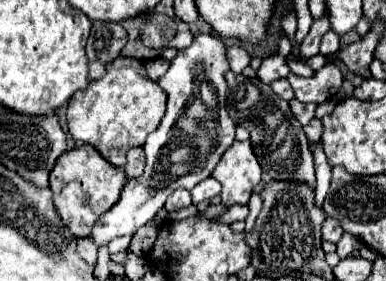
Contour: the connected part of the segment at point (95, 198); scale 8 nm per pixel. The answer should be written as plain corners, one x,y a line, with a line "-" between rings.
83,144
59,158
49,182
61,220
77,238
87,238
91,234
91,226
119,200
119,194
127,184
127,176
121,168
115,168
107,160
103,160
99,152
95,154
95,148

